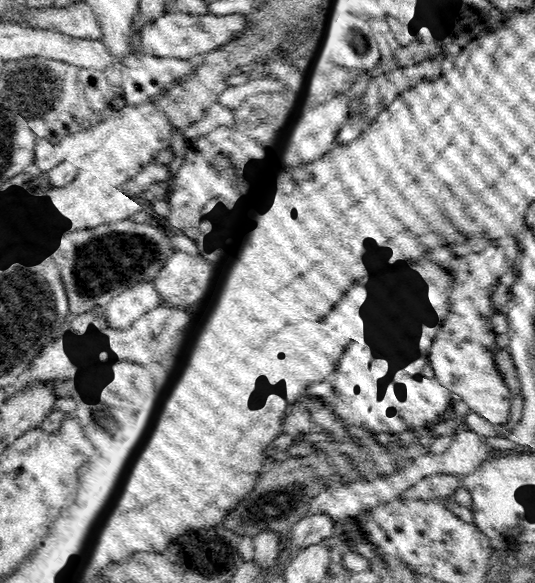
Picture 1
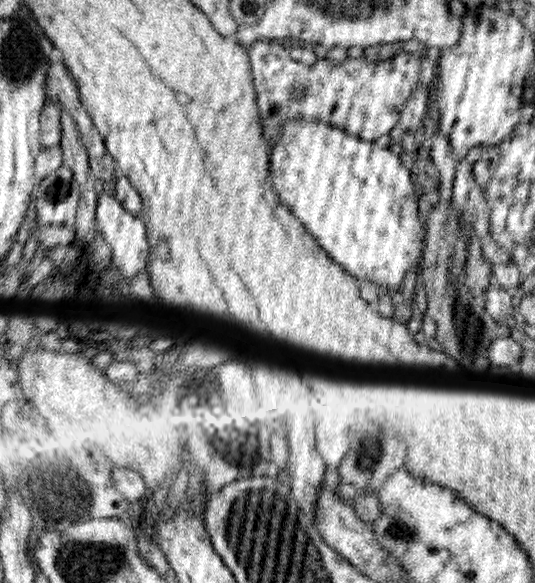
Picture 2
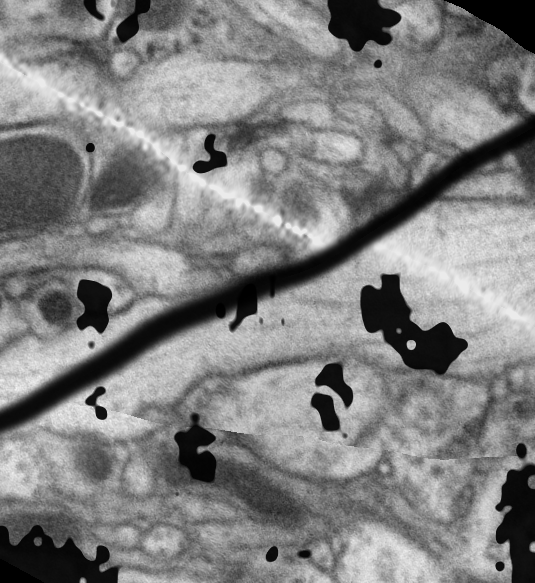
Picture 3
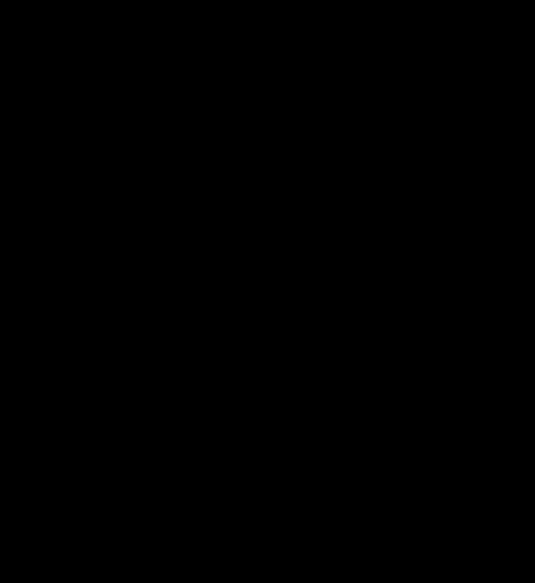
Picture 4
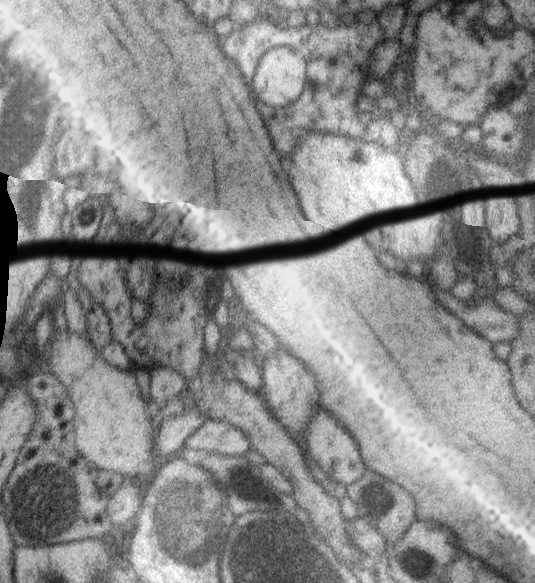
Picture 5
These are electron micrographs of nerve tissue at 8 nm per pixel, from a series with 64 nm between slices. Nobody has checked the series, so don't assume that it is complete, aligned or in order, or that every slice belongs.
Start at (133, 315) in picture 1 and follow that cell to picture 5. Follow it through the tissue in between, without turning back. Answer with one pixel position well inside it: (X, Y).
(212, 436)

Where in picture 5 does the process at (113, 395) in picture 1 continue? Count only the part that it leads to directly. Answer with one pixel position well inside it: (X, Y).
(326, 442)

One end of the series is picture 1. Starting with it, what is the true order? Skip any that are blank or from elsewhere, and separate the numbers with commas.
1, 2, 3, 5

